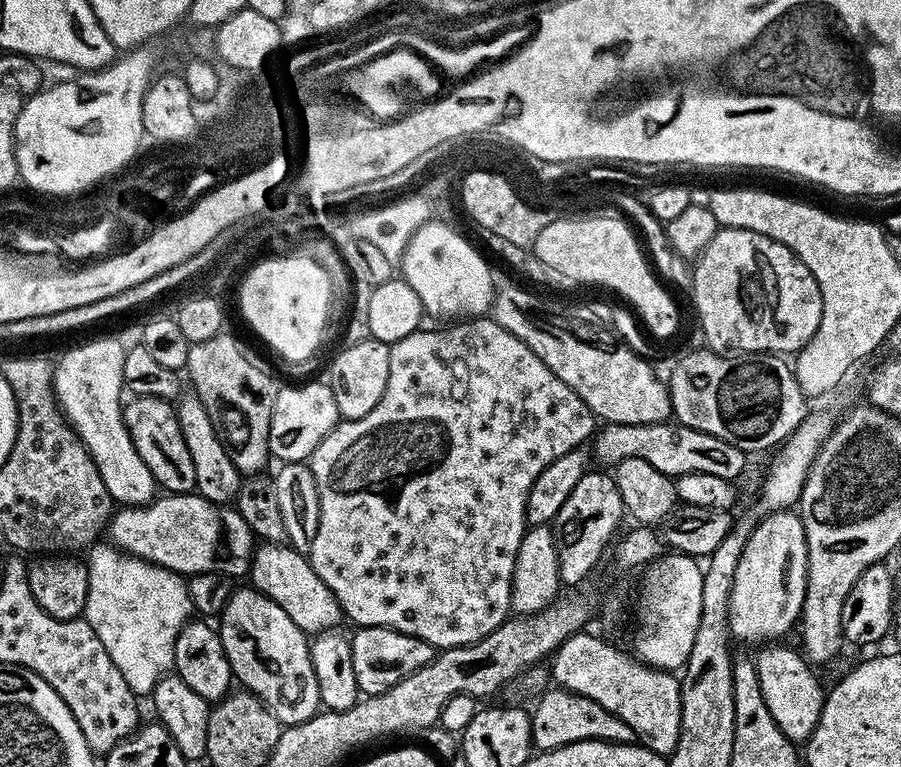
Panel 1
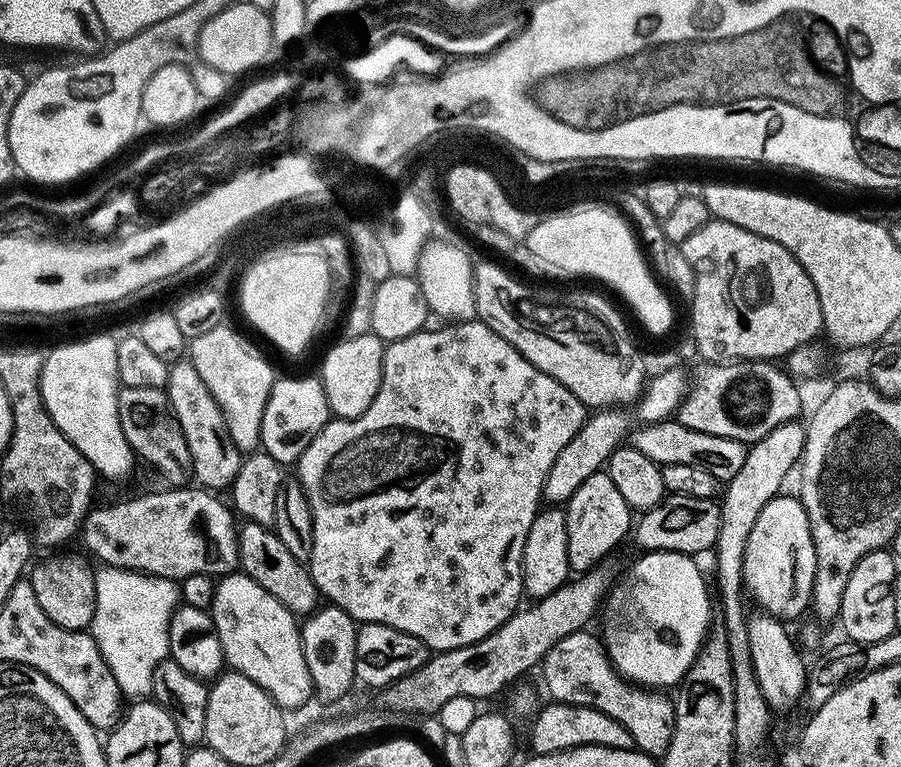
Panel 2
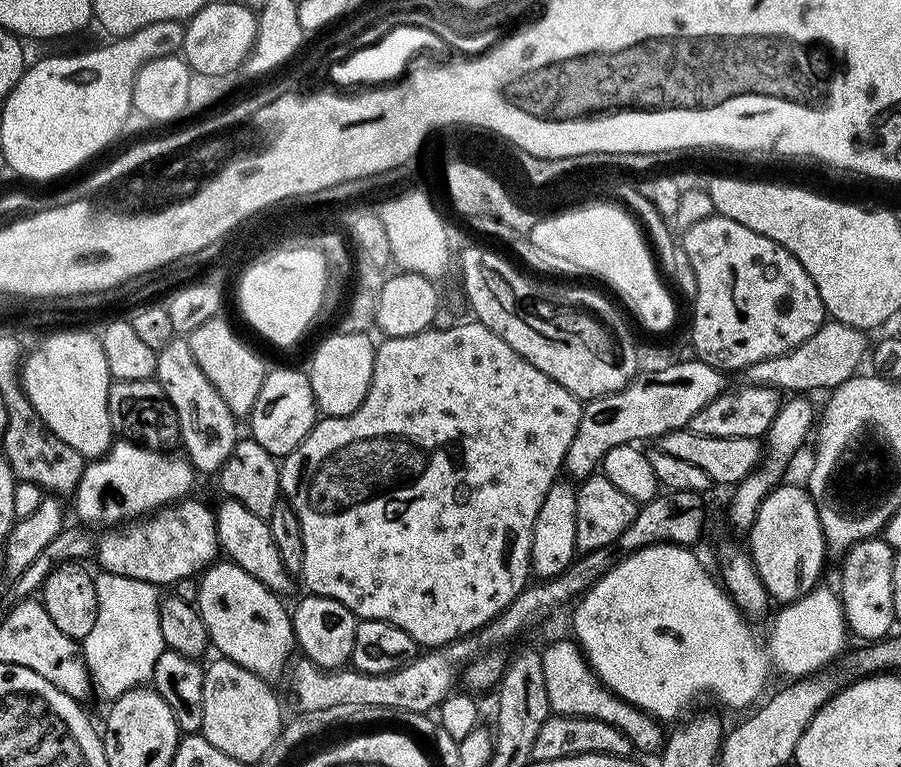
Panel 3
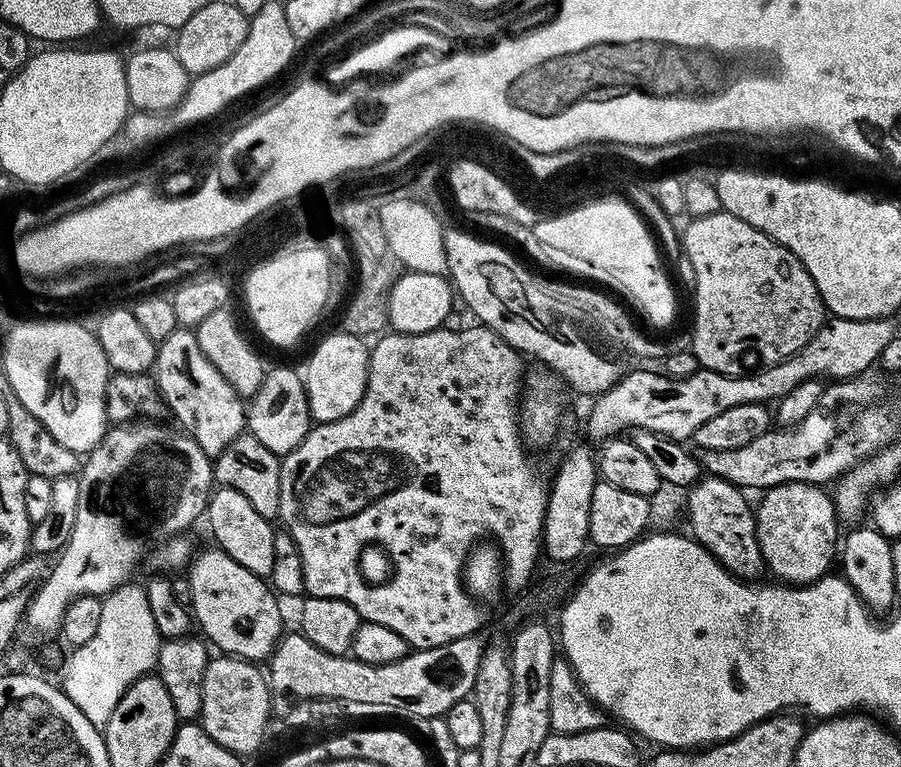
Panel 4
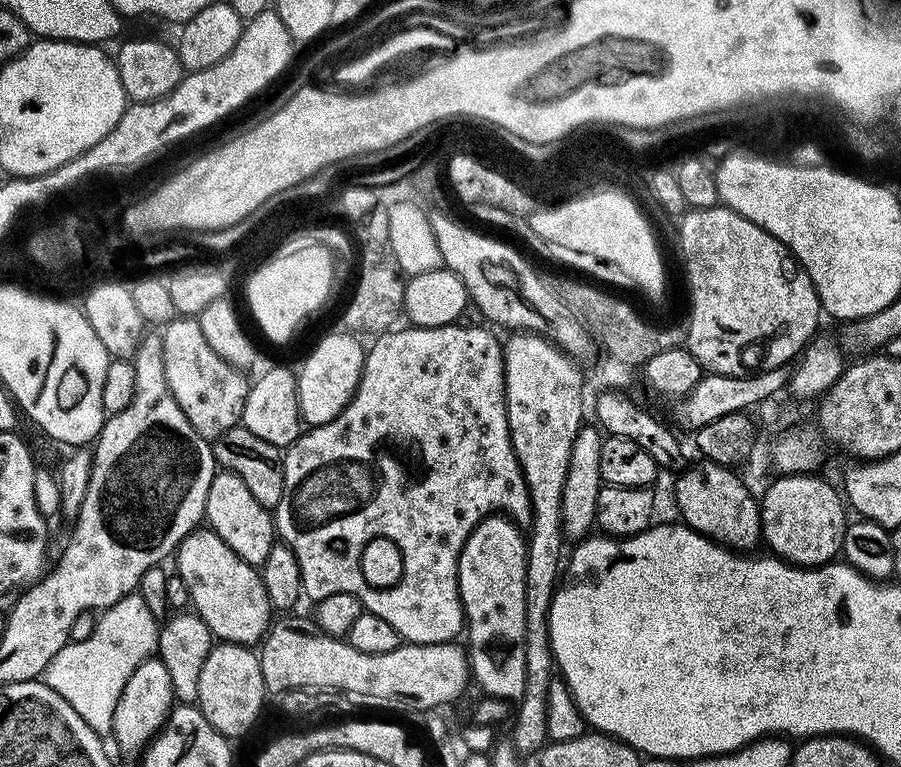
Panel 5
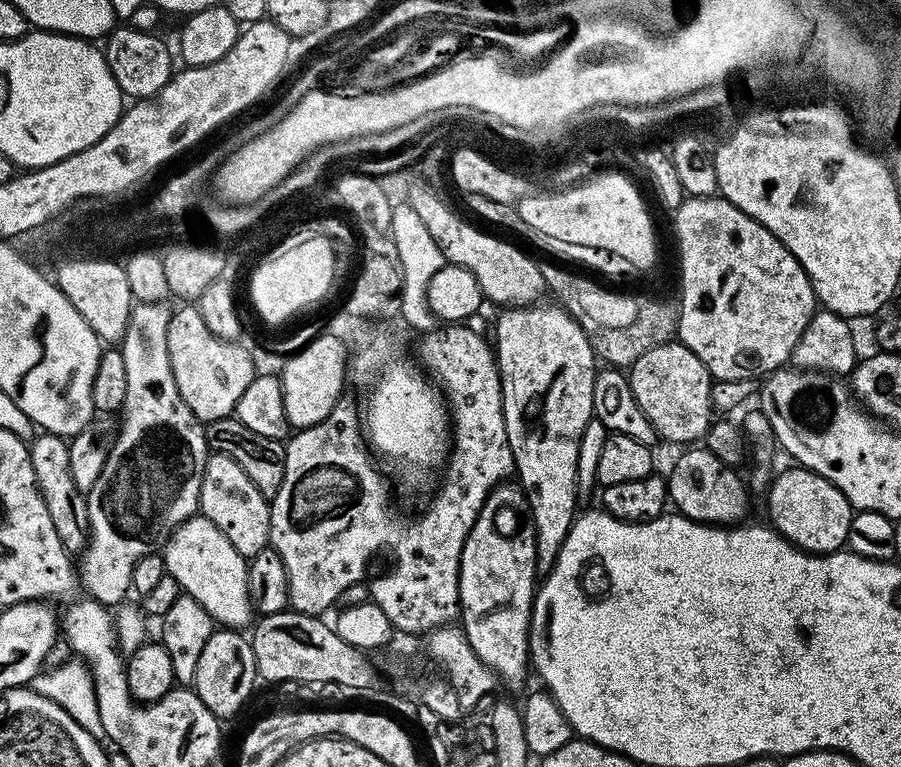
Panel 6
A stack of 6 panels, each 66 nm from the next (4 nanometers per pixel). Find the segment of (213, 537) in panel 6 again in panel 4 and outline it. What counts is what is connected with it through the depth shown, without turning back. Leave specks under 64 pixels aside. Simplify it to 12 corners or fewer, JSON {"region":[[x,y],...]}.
{"region":[[215,546],[191,561],[190,611],[221,653],[267,661],[282,635],[261,577]]}

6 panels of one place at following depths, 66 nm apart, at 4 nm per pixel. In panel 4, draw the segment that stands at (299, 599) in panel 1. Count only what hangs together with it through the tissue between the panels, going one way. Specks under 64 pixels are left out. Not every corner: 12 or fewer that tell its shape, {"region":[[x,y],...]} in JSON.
{"region":[[233,488],[209,495],[215,547],[268,578],[273,521]]}

